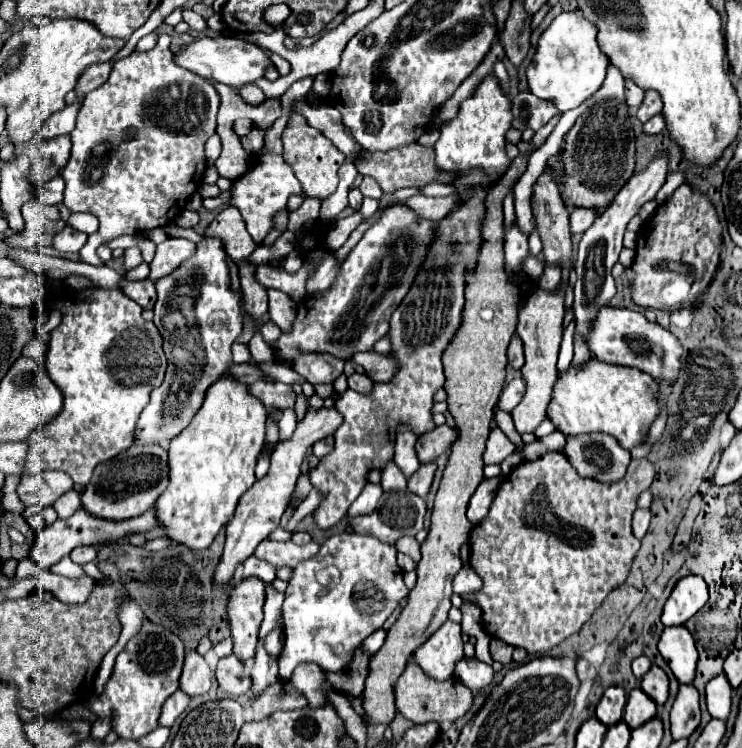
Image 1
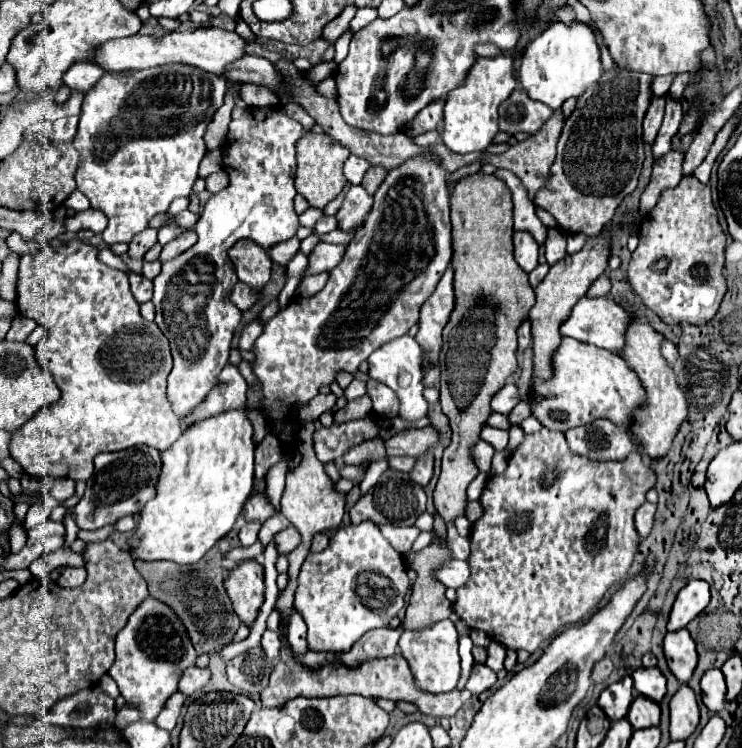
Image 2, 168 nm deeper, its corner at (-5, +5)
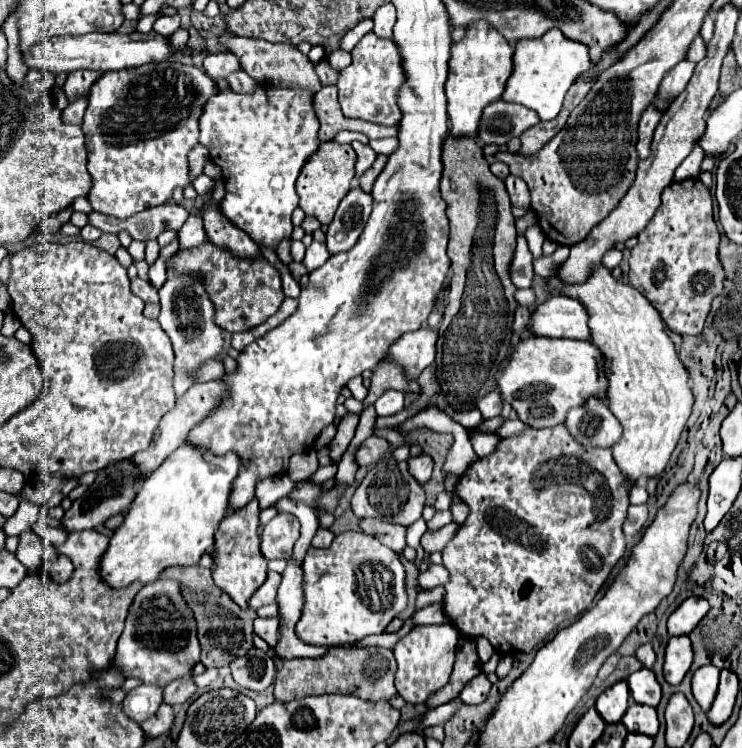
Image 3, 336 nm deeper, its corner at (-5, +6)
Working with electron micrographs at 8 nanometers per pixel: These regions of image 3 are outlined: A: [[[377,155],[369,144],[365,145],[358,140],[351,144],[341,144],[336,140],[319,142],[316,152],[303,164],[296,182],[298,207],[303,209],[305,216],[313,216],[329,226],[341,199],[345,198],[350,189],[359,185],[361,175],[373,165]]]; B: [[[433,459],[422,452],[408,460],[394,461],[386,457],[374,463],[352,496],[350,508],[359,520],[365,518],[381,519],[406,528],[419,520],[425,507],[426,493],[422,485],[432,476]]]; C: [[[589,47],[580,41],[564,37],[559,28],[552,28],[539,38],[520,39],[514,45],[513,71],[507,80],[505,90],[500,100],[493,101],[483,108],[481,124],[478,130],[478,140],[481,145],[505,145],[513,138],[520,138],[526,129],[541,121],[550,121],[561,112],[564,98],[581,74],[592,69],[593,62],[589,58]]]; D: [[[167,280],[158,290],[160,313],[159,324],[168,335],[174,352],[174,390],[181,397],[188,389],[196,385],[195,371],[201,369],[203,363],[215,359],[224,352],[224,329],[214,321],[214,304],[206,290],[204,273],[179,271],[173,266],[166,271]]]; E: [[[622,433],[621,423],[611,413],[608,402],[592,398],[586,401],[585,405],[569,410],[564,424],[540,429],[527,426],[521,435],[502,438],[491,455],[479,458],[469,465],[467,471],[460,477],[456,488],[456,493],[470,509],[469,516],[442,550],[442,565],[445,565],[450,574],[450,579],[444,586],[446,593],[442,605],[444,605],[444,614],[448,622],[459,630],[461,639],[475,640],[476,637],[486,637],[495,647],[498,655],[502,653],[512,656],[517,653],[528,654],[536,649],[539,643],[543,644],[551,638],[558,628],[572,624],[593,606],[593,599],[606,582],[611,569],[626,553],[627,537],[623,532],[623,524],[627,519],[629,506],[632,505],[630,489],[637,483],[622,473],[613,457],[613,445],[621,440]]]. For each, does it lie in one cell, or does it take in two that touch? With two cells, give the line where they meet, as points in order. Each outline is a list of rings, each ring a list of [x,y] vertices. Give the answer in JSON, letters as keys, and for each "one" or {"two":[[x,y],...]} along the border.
{"A":{"two":[[351,144],[350,146],[355,154],[354,175],[351,179],[353,186]]},"B":{"two":[[408,460],[408,472],[421,485]]},"C":{"two":[[500,100],[517,102],[530,108],[541,120]]},"D":"one","E":{"two":[[565,424],[570,435],[578,443],[586,447],[611,448]]}}

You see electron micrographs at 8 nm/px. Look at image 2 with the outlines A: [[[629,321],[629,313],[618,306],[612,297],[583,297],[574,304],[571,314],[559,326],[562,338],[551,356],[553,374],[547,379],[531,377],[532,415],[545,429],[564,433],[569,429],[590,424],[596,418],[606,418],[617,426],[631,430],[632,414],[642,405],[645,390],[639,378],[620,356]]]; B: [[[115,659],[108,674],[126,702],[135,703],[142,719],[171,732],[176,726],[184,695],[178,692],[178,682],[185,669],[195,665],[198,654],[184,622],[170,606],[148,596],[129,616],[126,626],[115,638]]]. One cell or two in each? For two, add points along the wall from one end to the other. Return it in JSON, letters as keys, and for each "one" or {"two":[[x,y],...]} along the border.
{"A":{"two":[[562,337],[567,336],[578,341],[592,343],[598,347],[614,351],[619,355]]},"B":{"two":[[177,691],[164,702],[160,711],[153,719],[154,721]]}}

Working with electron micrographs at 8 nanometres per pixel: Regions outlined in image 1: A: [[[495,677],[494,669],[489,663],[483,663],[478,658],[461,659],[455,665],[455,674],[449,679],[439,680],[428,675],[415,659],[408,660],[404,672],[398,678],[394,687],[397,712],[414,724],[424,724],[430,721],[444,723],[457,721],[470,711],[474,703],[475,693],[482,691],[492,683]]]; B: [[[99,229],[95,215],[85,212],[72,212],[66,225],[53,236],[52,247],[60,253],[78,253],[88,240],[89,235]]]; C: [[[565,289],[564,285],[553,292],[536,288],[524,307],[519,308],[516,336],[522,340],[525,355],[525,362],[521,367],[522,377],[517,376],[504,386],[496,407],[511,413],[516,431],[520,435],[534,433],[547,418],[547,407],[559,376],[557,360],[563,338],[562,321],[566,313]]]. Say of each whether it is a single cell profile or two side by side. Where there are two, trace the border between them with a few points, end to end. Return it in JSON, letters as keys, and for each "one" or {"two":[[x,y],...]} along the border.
{"A":{"two":[[454,674],[464,683],[474,693]]},"B":{"two":[[66,224],[85,232],[88,236]]},"C":{"two":[[521,378],[525,382],[525,392],[511,412]]}}

